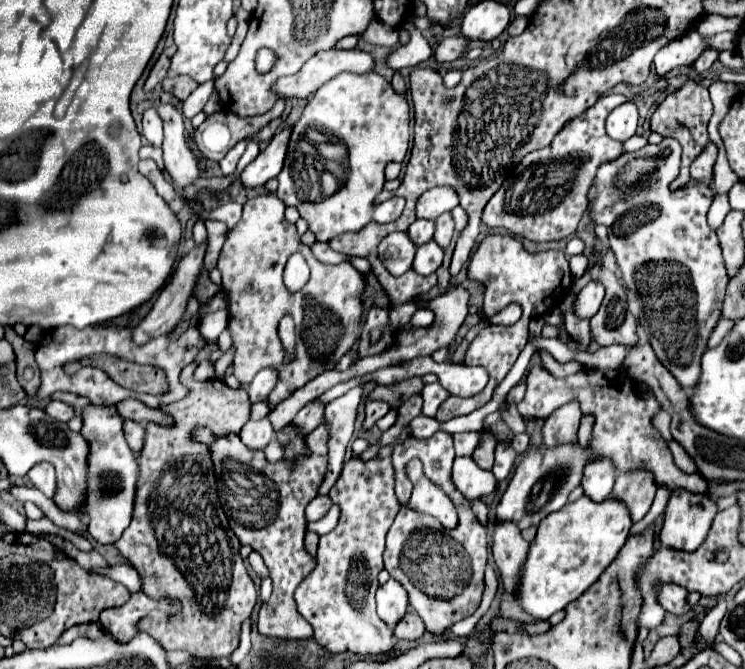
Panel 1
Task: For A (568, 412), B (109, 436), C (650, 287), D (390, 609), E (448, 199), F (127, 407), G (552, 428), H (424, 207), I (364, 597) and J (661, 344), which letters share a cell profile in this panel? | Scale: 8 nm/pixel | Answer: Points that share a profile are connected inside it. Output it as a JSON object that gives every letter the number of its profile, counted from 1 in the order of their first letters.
{"A":1,"B":2,"C":3,"D":4,"E":5,"F":6,"G":1,"H":5,"I":7,"J":3}

